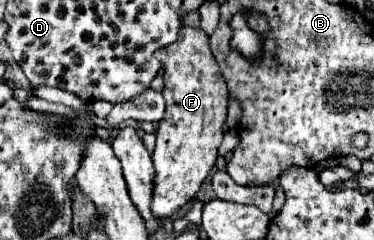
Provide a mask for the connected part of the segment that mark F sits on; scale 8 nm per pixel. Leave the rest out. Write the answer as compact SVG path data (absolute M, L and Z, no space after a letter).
M182 26L178 40L156 52L164 68L166 114L156 130L156 148L152 154L156 180L152 210L158 218L168 218L194 198L202 182L214 168L222 126L226 122L228 86L208 46L208 36L200 28Z

